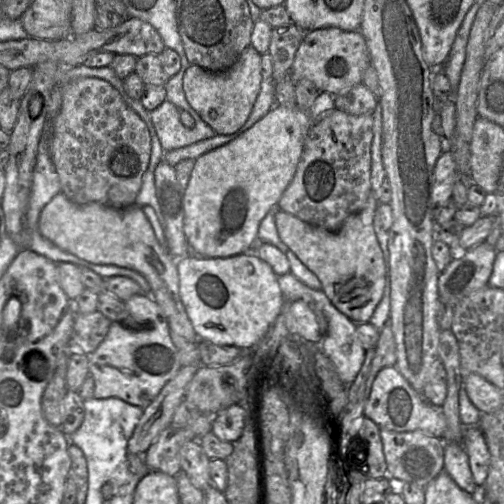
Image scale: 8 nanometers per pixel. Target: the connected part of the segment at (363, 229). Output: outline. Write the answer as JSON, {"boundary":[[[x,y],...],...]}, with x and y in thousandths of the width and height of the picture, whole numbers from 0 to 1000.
{"boundary":[[[736,383],[718,417],[690,429],[669,458],[621,448],[560,417],[546,425],[560,480],[631,550],[655,599],[702,641],[732,639],[762,581],[764,518],[740,448],[750,403]]]}

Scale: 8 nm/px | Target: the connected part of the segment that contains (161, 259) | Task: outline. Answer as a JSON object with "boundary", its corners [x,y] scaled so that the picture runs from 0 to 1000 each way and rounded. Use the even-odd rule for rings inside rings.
{"boundary":[[[121,379],[81,417],[75,456],[111,488],[185,524],[224,524],[258,532],[294,558],[302,591],[313,599],[337,657],[371,677],[393,679],[383,647],[355,585],[355,546],[349,516],[312,476],[304,450],[282,411],[270,403],[246,413],[181,401],[151,405]]]}

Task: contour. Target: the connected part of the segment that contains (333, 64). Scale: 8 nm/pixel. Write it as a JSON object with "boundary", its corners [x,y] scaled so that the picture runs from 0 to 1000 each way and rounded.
{"boundary":[[[645,54],[605,63],[587,103],[577,153],[581,161],[609,157],[635,181],[665,190],[718,165],[720,147],[734,127],[726,81],[712,60],[683,62],[667,54]]]}

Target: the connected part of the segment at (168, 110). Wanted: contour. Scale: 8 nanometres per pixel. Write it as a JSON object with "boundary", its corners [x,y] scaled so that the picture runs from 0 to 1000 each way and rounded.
{"boundary":[[[333,198],[298,220],[298,234],[310,266],[319,282],[325,304],[345,296],[375,290],[399,278],[421,274],[429,262],[415,258],[395,226],[385,218],[367,218],[385,234],[383,254],[369,252],[357,240],[357,218]]]}

